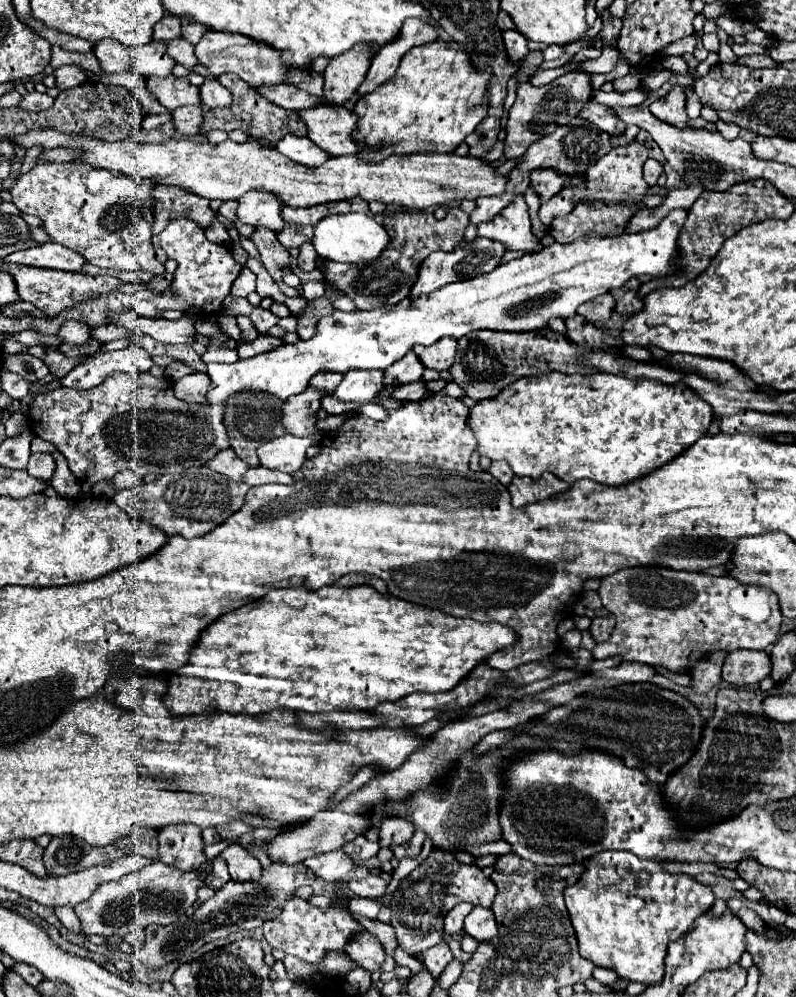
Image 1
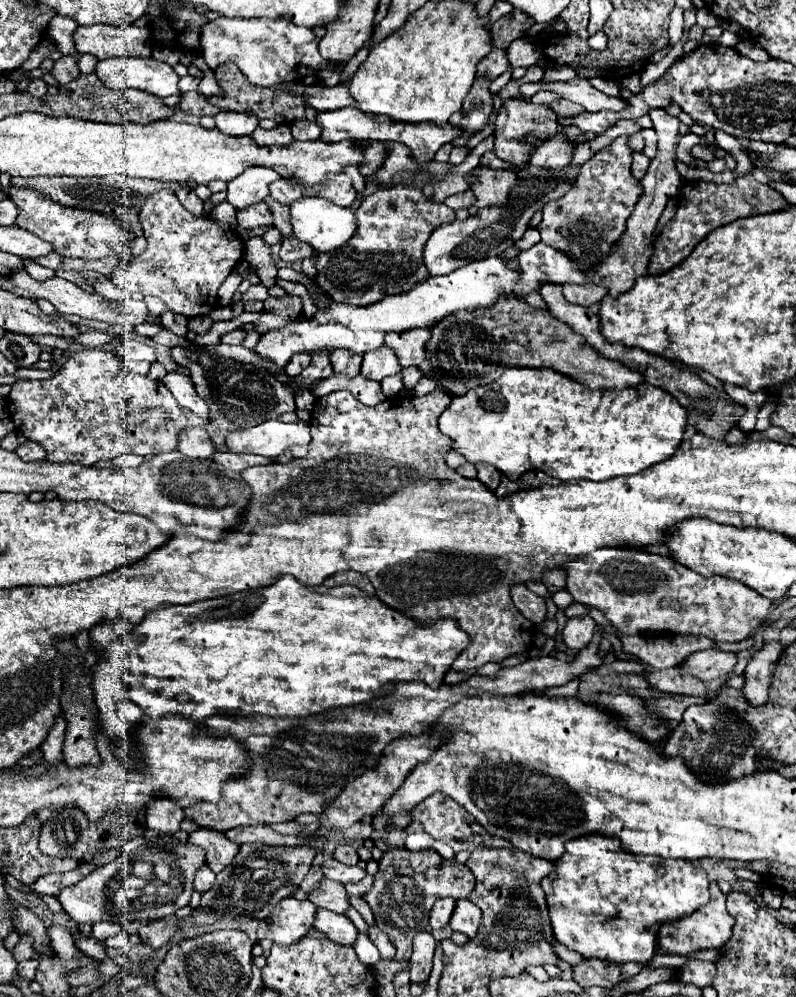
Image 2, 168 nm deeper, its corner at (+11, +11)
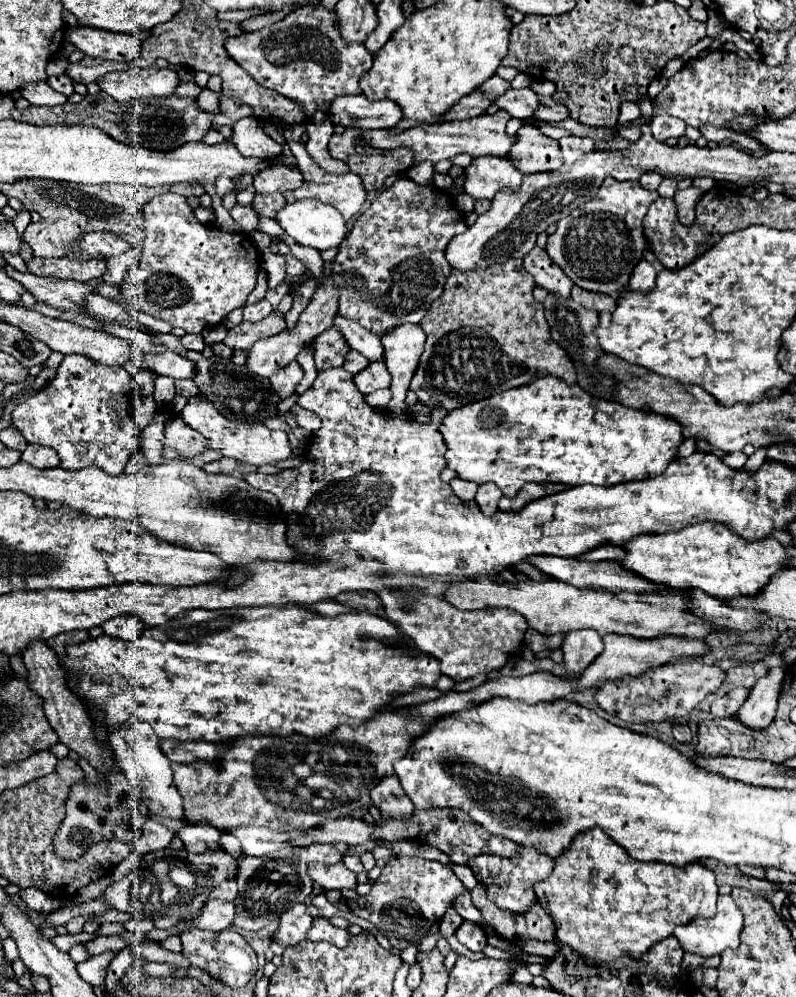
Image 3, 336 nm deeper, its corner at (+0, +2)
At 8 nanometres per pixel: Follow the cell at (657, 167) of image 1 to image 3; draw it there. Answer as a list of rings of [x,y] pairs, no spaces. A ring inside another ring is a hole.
[[[643,173],[643,177],[639,177],[639,183],[641,183],[641,187],[645,187],[645,189],[657,189],[659,187],[659,183],[661,183],[661,175],[659,173]]]

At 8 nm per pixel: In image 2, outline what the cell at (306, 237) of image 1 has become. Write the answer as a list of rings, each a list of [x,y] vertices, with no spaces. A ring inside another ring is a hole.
[[[252,204],[236,212],[236,222],[240,228],[258,228],[258,226],[272,226],[272,216],[268,216],[266,204]]]

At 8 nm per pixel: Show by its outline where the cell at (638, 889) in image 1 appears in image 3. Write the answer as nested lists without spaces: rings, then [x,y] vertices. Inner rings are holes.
[[[597,827],[579,833],[573,839],[571,847],[555,859],[553,873],[535,885],[535,893],[555,921],[557,941],[593,963],[615,963],[623,955],[637,961],[655,943],[673,935],[675,927],[687,925],[695,917],[715,917],[717,913],[715,875],[703,863],[695,861],[679,869],[675,865],[635,861],[633,857],[627,857],[627,851],[621,845],[615,845],[615,841]]]

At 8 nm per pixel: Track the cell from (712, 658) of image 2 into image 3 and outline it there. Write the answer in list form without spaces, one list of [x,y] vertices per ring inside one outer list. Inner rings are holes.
[[[669,663],[655,669],[649,669],[641,673],[639,677],[623,677],[617,681],[605,683],[597,691],[597,703],[607,713],[617,715],[623,721],[629,723],[647,723],[647,721],[663,721],[687,715],[691,709],[695,709],[707,695],[715,693],[723,681],[725,671],[717,665],[703,665],[703,663]]]

